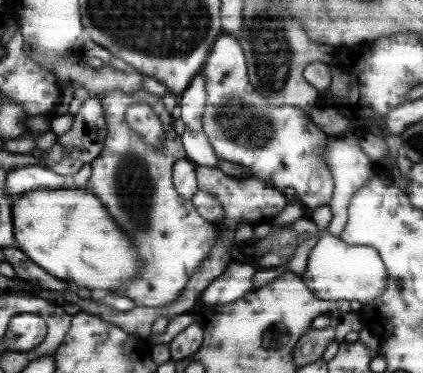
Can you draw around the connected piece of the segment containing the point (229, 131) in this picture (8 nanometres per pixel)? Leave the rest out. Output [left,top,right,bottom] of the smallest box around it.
[202,36,334,214]

